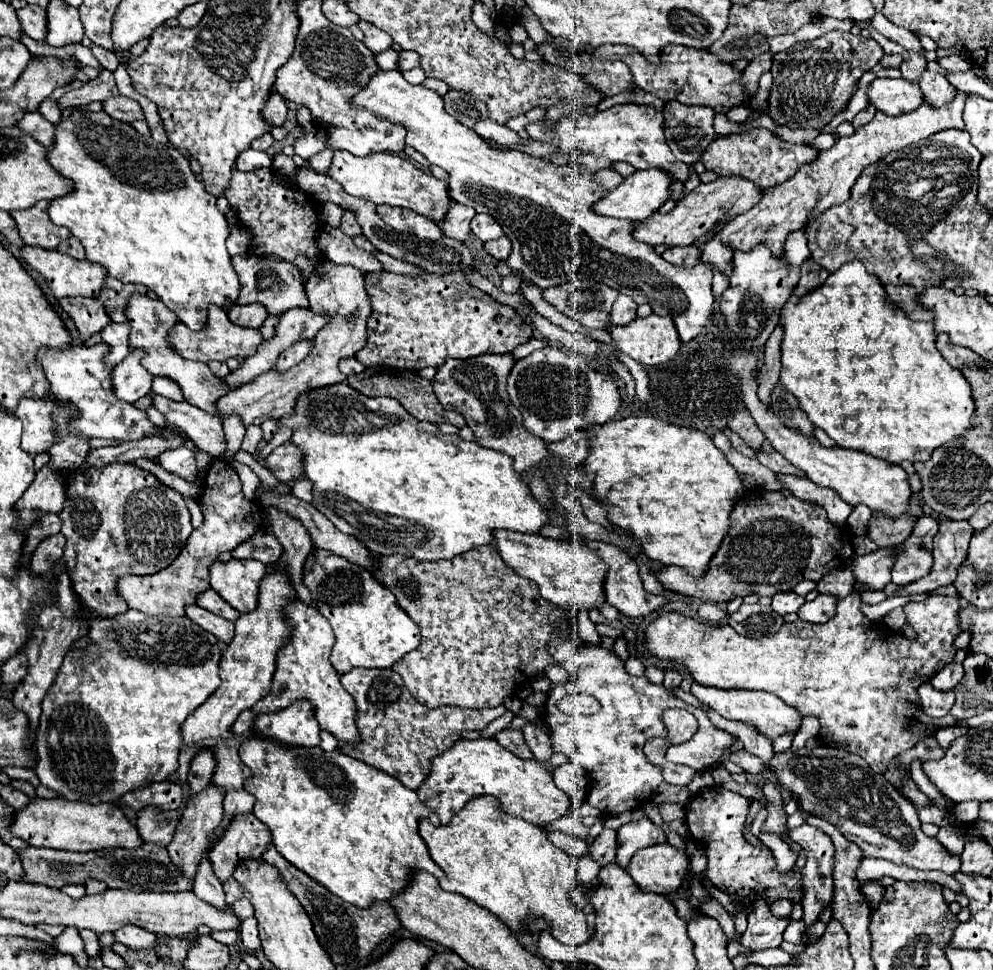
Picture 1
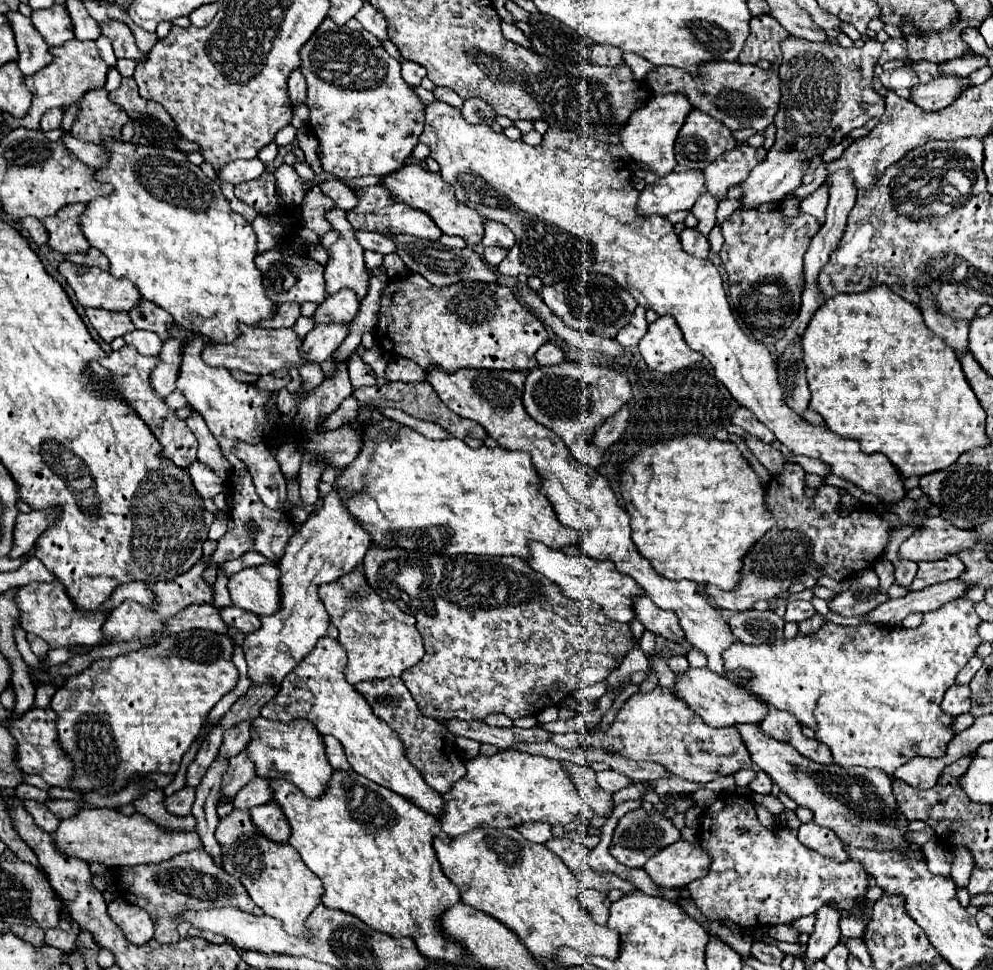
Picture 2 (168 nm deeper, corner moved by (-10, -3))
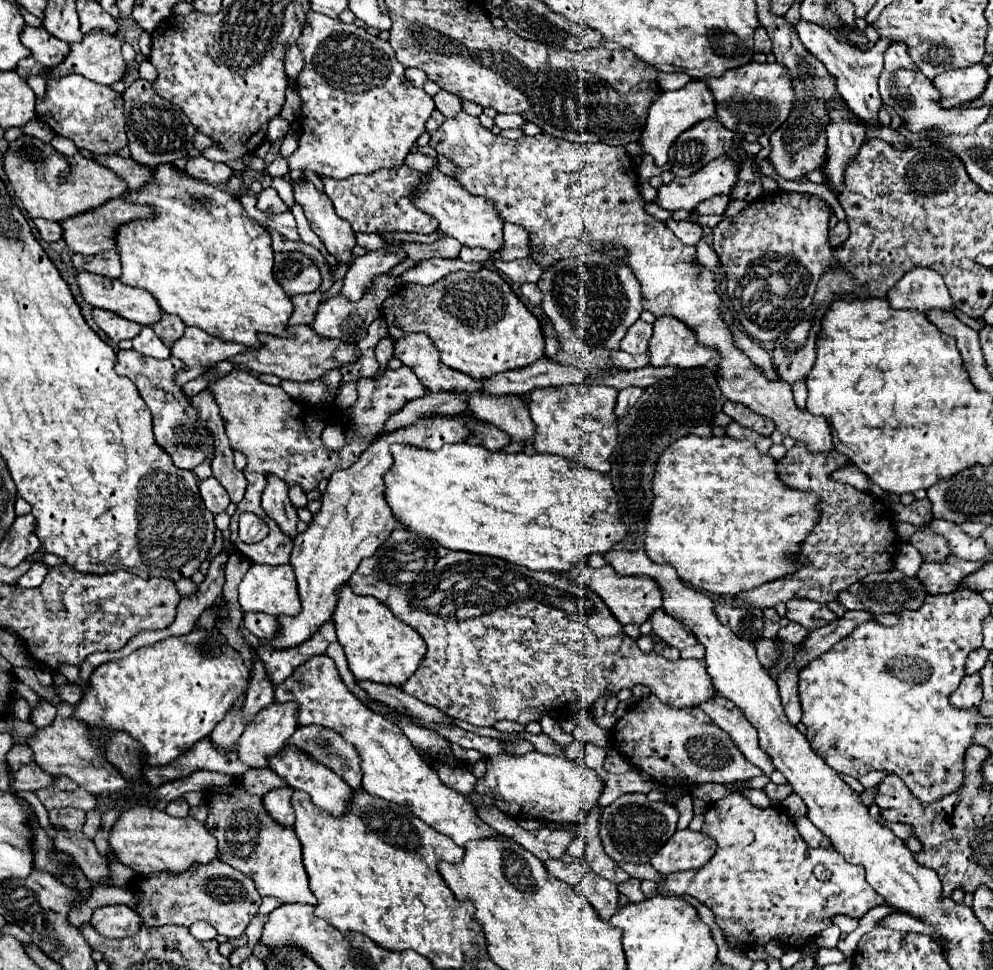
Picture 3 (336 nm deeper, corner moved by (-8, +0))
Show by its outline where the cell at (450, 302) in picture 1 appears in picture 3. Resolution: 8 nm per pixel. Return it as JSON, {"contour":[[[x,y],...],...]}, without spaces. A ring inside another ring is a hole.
{"contour":[[[481,268],[477,272],[453,272],[443,276],[431,286],[403,284],[395,294],[391,294],[381,306],[383,320],[387,326],[397,326],[403,332],[425,332],[437,350],[441,352],[441,362],[453,370],[459,370],[471,378],[483,380],[505,370],[515,370],[533,364],[545,356],[545,336],[541,332],[539,320],[525,308],[525,304],[515,296],[511,286],[499,276],[497,270]]]}

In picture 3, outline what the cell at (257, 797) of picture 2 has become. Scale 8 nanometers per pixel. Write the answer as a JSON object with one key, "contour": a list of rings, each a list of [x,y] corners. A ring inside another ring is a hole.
{"contour":[[[257,768],[257,770],[247,770],[241,776],[241,788],[247,794],[255,794],[255,796],[265,796],[267,792],[275,790],[275,788],[285,788],[287,782],[277,776],[271,768]]]}

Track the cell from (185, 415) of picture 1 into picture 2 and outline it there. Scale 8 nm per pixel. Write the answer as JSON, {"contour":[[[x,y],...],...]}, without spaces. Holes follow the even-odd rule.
{"contour":[[[239,441],[237,445],[237,457],[247,463],[247,469],[253,477],[253,483],[257,487],[259,499],[269,509],[285,509],[287,501],[287,483],[279,469],[279,463],[271,457],[267,445],[247,445]]]}

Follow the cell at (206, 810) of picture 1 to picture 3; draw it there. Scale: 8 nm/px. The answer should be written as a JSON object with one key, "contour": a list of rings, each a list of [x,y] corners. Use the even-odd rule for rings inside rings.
{"contour":[[[271,704],[261,710],[237,740],[237,756],[249,768],[265,768],[267,758],[279,752],[295,732],[295,706]]]}

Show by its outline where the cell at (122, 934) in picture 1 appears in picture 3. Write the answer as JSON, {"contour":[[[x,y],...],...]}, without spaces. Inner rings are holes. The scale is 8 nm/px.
{"contour":[[[113,904],[97,908],[91,916],[91,924],[99,930],[99,934],[107,938],[125,938],[137,934],[143,926],[143,920],[133,908]]]}

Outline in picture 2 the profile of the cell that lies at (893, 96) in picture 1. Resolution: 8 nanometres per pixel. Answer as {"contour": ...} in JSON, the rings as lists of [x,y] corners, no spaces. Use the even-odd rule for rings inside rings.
{"contour":[[[939,75],[931,83],[915,85],[911,89],[911,101],[921,107],[923,111],[939,111],[951,105],[963,89],[969,89],[973,83],[969,77],[955,77],[955,75]]]}

